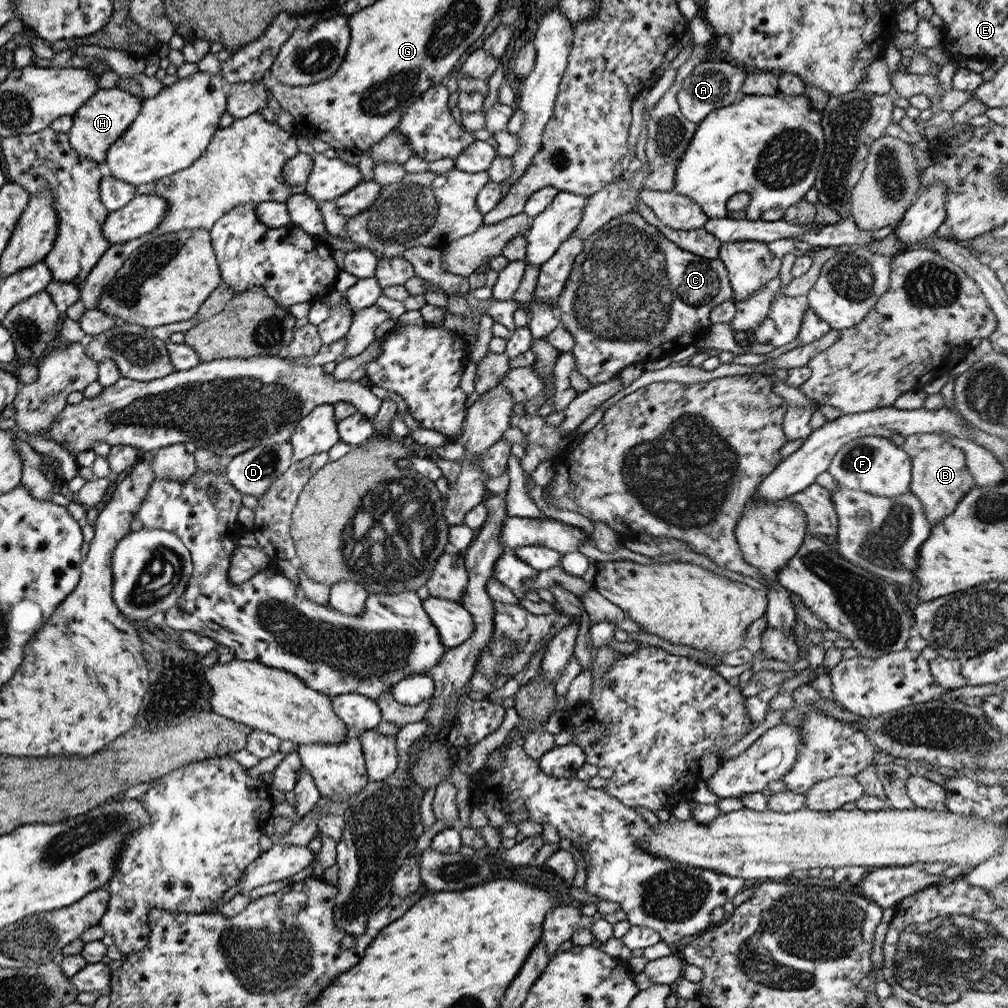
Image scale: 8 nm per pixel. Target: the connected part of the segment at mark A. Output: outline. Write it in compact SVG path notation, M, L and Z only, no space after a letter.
M706 61L692 69L692 72L683 80L683 87L675 94L680 112L684 118L699 125L710 112L728 106L740 99L741 88L747 71L733 61Z

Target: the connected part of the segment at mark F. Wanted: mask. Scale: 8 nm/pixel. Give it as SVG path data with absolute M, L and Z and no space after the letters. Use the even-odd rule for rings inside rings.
M866 435L842 445L834 455L828 471L850 490L892 498L910 491L911 468L911 458L902 447L893 444L888 437Z

